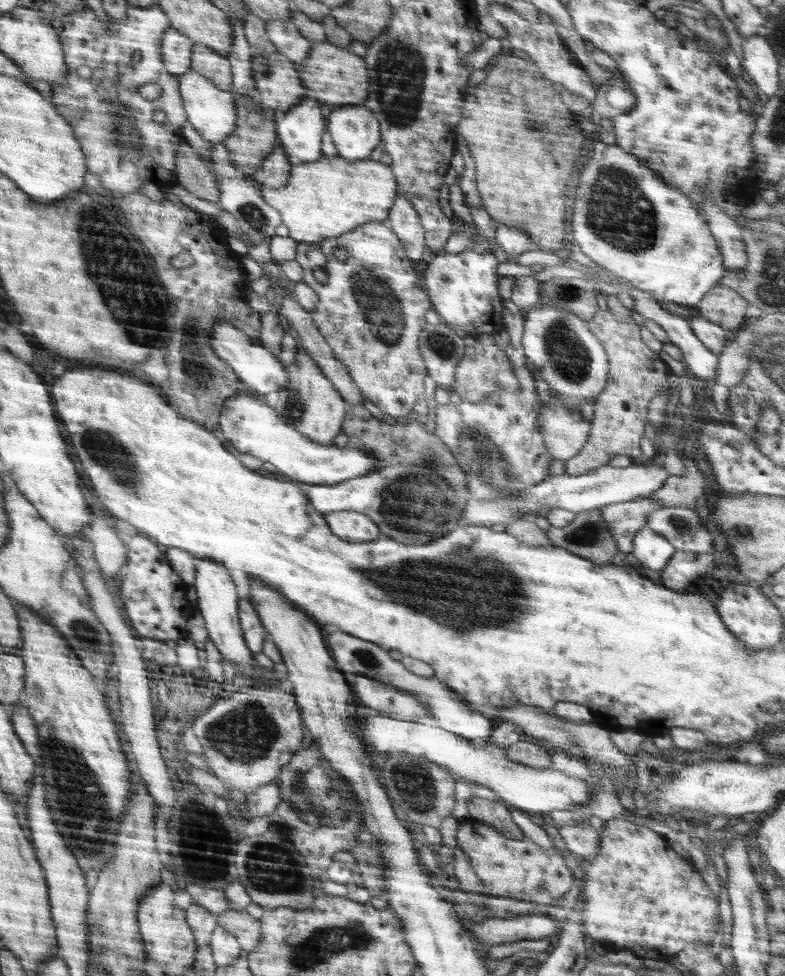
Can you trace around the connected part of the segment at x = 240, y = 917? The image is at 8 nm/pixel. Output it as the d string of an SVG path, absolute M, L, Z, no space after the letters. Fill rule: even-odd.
M245 910L219 913L218 927L233 934L239 940L240 949L245 954L256 952L262 938L262 925L260 920L253 918Z

